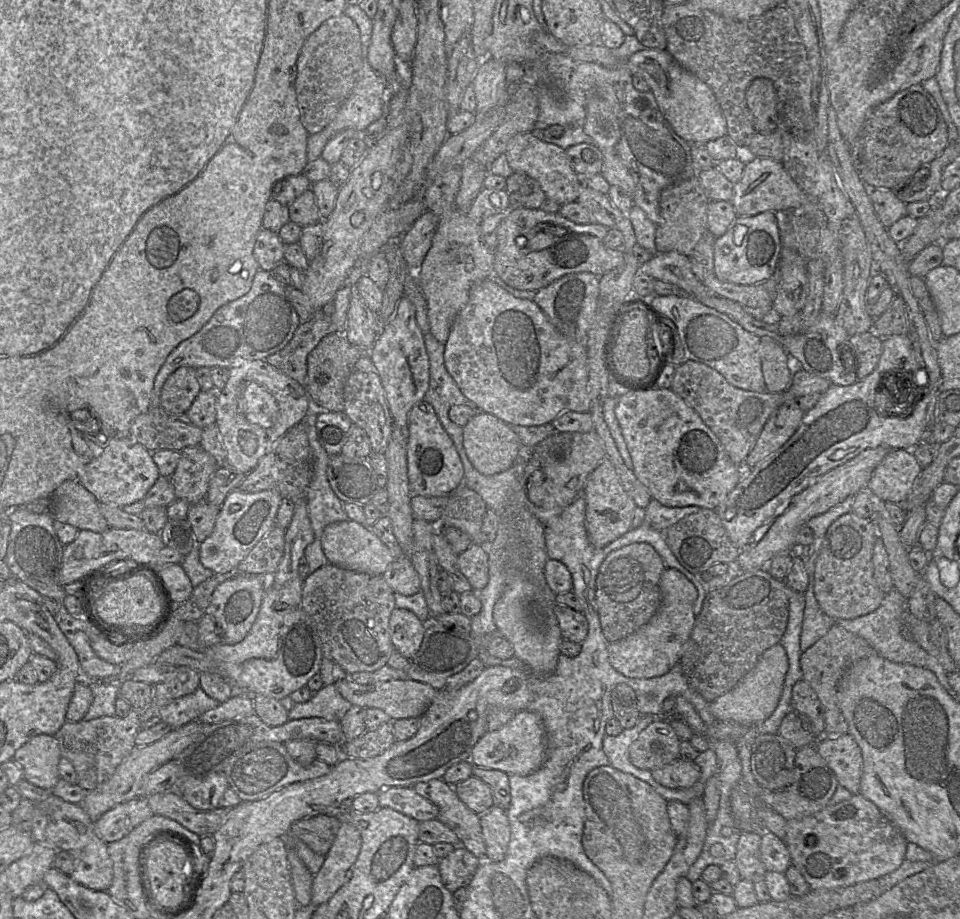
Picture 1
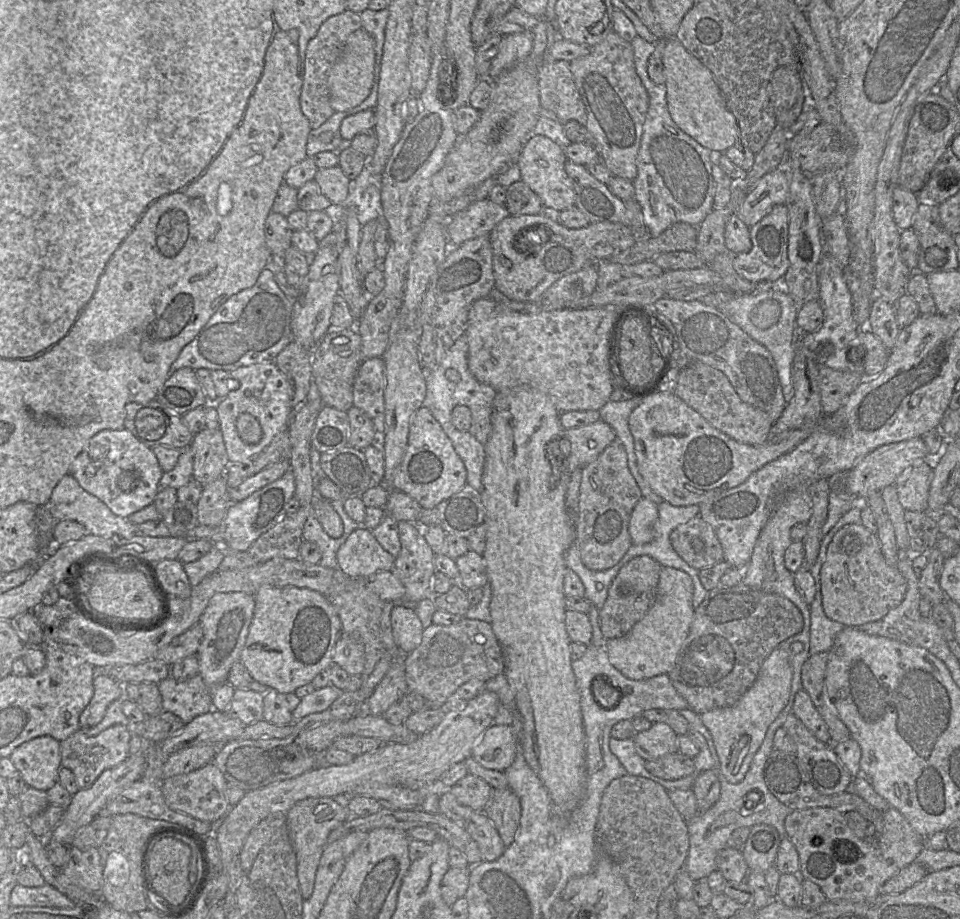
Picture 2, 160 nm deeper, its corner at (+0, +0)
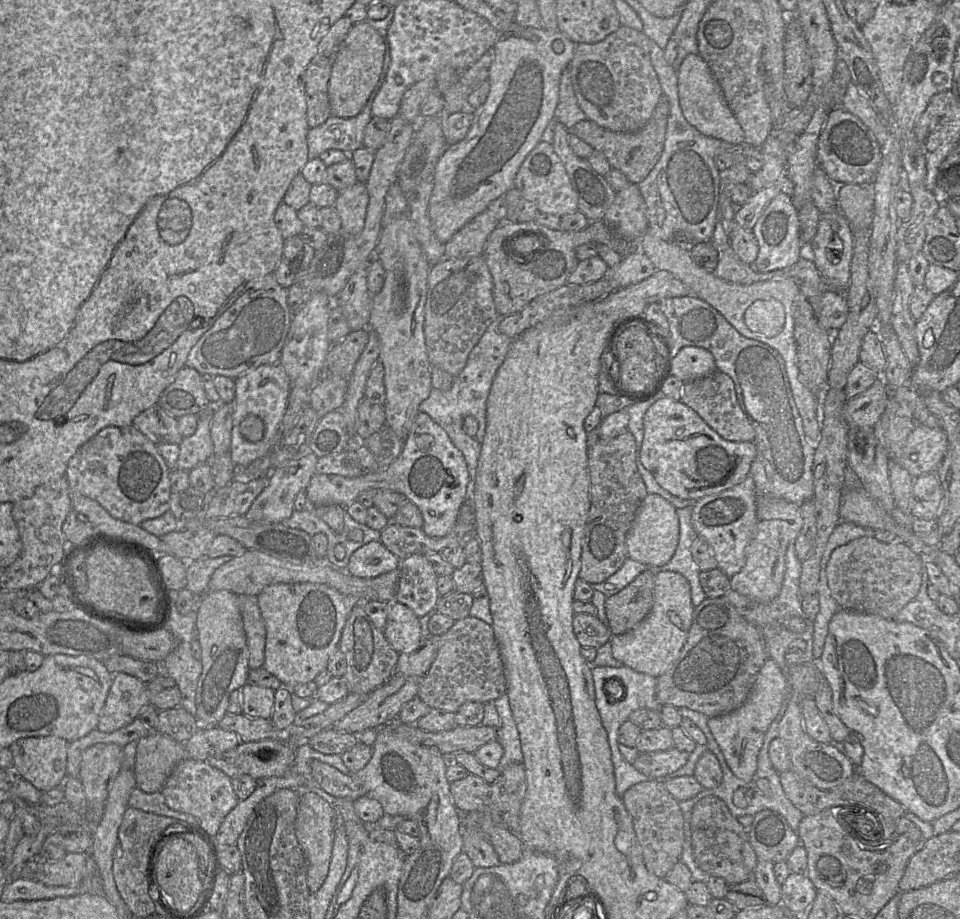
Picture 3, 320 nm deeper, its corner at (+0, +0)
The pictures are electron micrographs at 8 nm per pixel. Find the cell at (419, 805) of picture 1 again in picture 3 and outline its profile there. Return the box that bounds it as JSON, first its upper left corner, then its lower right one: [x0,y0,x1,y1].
[311,760,364,800]

